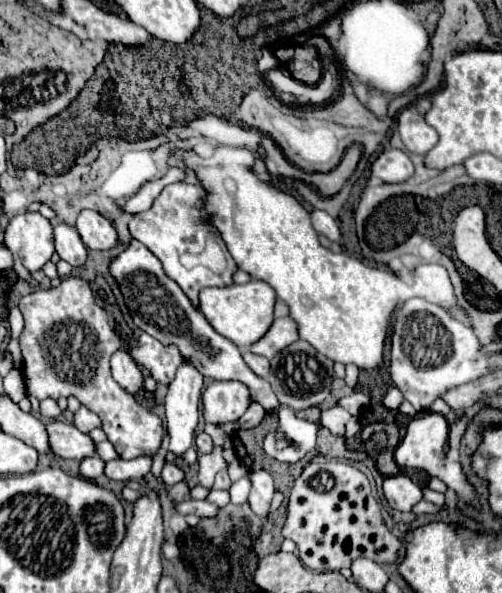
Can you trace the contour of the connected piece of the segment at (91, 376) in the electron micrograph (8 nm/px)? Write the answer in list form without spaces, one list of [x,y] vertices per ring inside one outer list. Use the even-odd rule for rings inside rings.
[[[67,277],[59,287],[49,287],[49,289],[37,289],[29,295],[25,295],[19,301],[19,309],[25,317],[25,329],[19,337],[21,345],[21,355],[23,355],[23,367],[21,375],[25,381],[27,395],[37,397],[37,399],[59,399],[59,397],[77,397],[81,405],[85,405],[89,411],[97,413],[103,423],[103,431],[107,439],[113,443],[117,455],[121,459],[135,459],[141,455],[153,457],[157,449],[161,447],[163,439],[163,421],[159,415],[149,411],[143,403],[137,401],[133,393],[123,389],[111,375],[109,367],[109,357],[121,349],[121,339],[117,337],[111,319],[107,311],[97,303],[95,293],[91,285],[81,279],[81,277]]]

